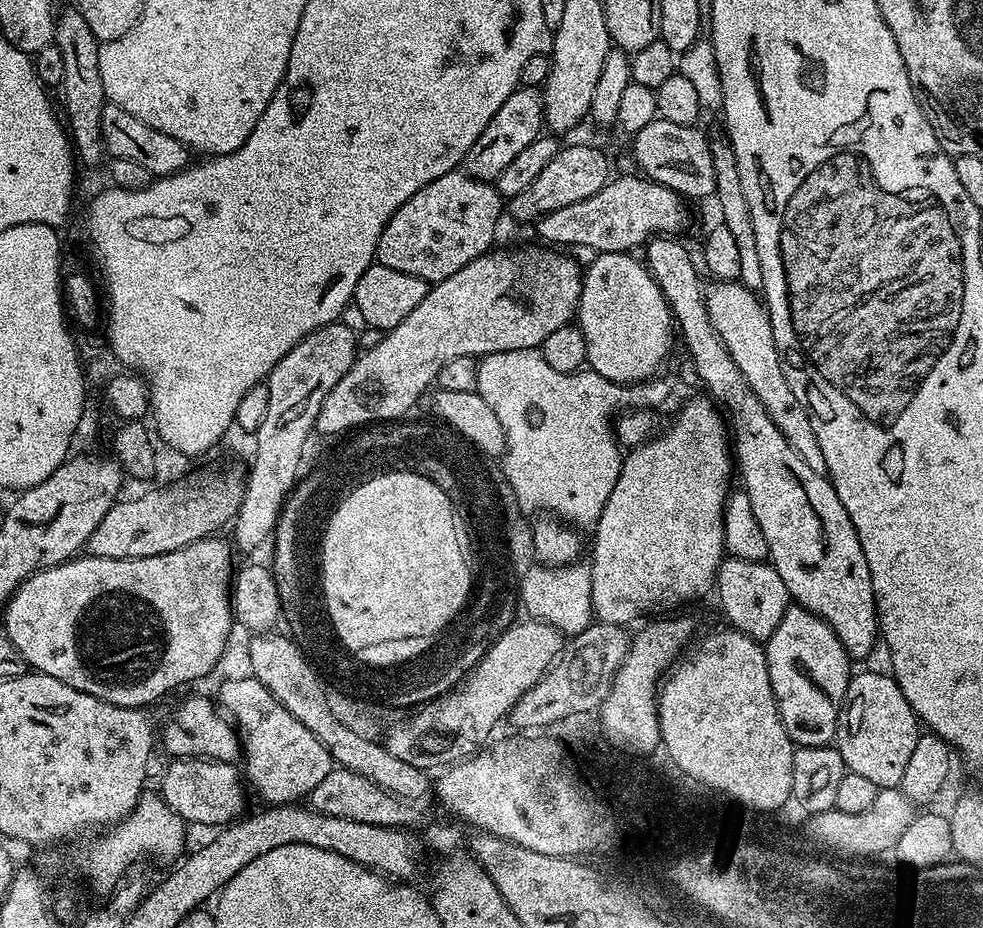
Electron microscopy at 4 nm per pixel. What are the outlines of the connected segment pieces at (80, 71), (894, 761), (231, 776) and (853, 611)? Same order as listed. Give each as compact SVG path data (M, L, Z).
M79 10L72 12L61 11L56 21L54 43L62 50L62 82L58 85L59 91L64 91L64 108L68 111L66 128L75 155L88 164L96 164L105 159L106 149L102 134L102 110L106 103L102 90L102 74L98 74L98 54L101 41L96 39L94 30L82 18Z
M859 672L849 679L844 701L840 703L834 747L842 754L847 771L862 774L878 789L899 788L910 753L922 734L922 725L891 675Z
M176 758L171 763L160 780L158 792L164 797L166 806L177 812L181 820L189 825L227 826L245 815L246 784L241 769L235 763L207 758Z
M654 236L643 249L642 256L648 265L662 294L668 299L672 309L675 327L684 335L684 344L688 347L687 359L692 360L698 368L698 378L703 391L717 405L722 406L730 421L730 436L734 441L734 464L744 475L742 491L750 498L750 506L758 517L758 526L762 526L762 534L766 534L768 543L768 560L778 570L782 582L786 582L789 597L799 607L810 610L818 618L822 618L838 634L838 642L847 650L853 661L864 660L878 644L878 621L876 618L876 595L870 582L870 566L866 566L866 554L862 550L862 542L842 506L838 502L838 494L832 488L832 481L827 475L815 472L809 461L803 460L786 442L782 430L774 426L770 414L766 414L766 406L758 400L758 394L746 382L742 370L735 365L734 358L727 352L711 324L710 314L704 302L705 285L700 285L700 276L696 273L696 264L688 253L686 245L680 238L670 236Z

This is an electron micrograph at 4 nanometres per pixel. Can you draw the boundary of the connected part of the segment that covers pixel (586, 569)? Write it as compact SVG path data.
M575 562L568 572L539 572L519 577L518 600L529 617L557 628L565 637L577 636L593 623L592 615L592 570L587 563Z

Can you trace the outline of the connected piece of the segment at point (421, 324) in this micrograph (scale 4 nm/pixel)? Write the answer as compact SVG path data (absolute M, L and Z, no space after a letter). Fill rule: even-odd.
M552 246L539 247L516 248L513 252L489 250L462 266L458 274L435 281L426 298L422 298L422 302L418 302L418 306L414 306L398 326L386 332L382 343L374 346L374 350L360 352L350 370L342 374L338 386L326 394L326 402L322 402L316 419L316 432L331 438L357 426L395 422L407 417L411 413L408 411L419 402L420 395L428 387L433 387L438 370L442 370L450 358L483 358L495 352L539 348L547 336L558 330L558 326L573 323L584 281L582 264L567 256L567 251Z

